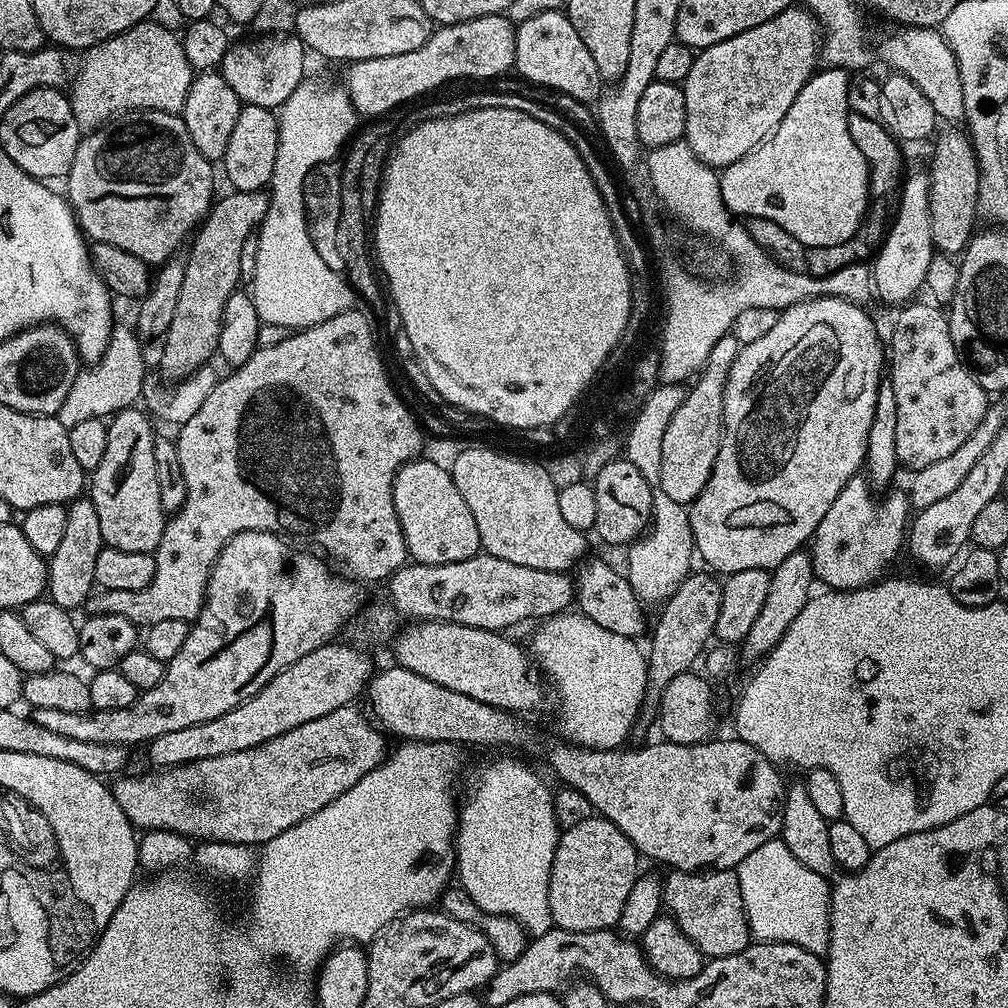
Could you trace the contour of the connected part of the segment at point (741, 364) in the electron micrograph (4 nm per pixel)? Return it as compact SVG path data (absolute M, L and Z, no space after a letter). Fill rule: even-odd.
M819 296L813 300L803 300L794 306L783 309L775 317L776 321L761 336L753 338L749 344L741 347L738 358L730 366L730 374L726 378L724 391L724 437L718 450L718 458L714 462L714 470L698 498L688 508L688 517L692 527L694 552L709 564L713 573L731 574L738 570L754 570L755 568L776 568L782 558L790 558L790 554L801 551L816 535L822 518L826 518L826 510L834 506L834 498L842 494L842 486L850 482L863 469L866 442L870 438L870 424L874 422L874 402L878 398L878 386L882 373L886 368L886 348L880 345L880 336L876 333L876 324L863 312L859 303L833 296Z

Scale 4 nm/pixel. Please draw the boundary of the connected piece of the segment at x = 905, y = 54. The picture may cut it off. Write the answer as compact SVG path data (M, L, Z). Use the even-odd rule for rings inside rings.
M900 26L884 41L878 44L878 56L893 73L910 78L934 106L941 121L949 120L949 125L956 126L964 120L964 99L962 98L962 78L958 74L958 62L946 42L943 31L936 28L909 28Z

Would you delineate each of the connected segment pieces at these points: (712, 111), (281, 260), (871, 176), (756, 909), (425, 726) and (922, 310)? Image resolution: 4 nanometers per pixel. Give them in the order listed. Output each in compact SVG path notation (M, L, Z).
M793 6L762 22L762 26L742 30L742 34L734 34L734 38L726 38L726 42L718 42L696 52L694 66L690 66L690 74L686 74L682 87L686 98L684 140L699 160L722 170L738 162L738 158L754 150L772 134L782 118L786 118L786 110L794 106L798 90L802 90L802 86L817 71L821 32L819 20L807 8Z
M305 78L298 90L294 90L294 94L290 94L290 98L286 98L286 102L280 105L278 119L278 158L274 158L268 213L258 229L258 258L257 266L250 274L250 295L263 323L299 330L326 322L338 314L347 312L354 304L352 285L320 257L320 252L316 249L317 241L306 234L301 215L300 182L308 168L316 164L316 161L325 160L329 155L341 155L342 149L357 131L358 113L343 87L335 88L332 84L319 84L312 78Z
M852 112L848 119L852 121L850 138L854 138L854 146L858 146L858 150L862 150L862 154L866 158L868 194L871 199L868 202L864 223L861 224L860 229L850 239L838 246L807 249L805 269L811 276L829 276L834 274L834 270L842 270L842 266L858 264L875 257L880 245L884 242L886 229L890 224L890 204L888 208L888 199L891 196L893 199L897 195L902 183L902 177L906 172L904 156L900 153L901 145L886 124L874 118L863 117L862 114L856 112Z
M777 838L758 846L735 869L742 886L742 902L748 919L748 929L757 941L770 944L793 944L810 950L810 954L827 957L830 946L830 918L825 901L816 900L816 888L812 884L796 884L792 872L784 868L786 849L783 840Z
M391 667L384 668L381 672L379 669L368 681L366 689L366 700L368 696L368 704L372 707L371 719L389 737L401 736L399 739L404 742L447 742L457 746L485 744L488 748L525 748L528 752L535 750L540 736L532 729L532 724L528 721L531 719L514 712L505 712L503 708L495 708L486 702L478 702L478 698L458 694L458 690L446 690L446 686L438 686L438 682L422 678L422 674L414 674L414 670Z
M909 303L901 307L892 324L890 379L898 406L898 458L908 470L934 466L954 454L988 412L990 394L973 378L960 361L950 338L947 315L932 304Z

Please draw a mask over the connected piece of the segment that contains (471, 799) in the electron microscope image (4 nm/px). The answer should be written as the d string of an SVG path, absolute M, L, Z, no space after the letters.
M492 760L485 766L484 772L479 776L476 785L468 792L468 801L461 803L458 808L458 827L456 830L456 870L459 887L478 905L484 912L490 914L502 914L514 918L525 928L529 937L541 936L553 927L552 915L550 914L550 866L554 866L554 850L560 841L562 829L556 822L555 806L553 804L553 789L544 785L544 780L532 768L519 764L516 760Z

